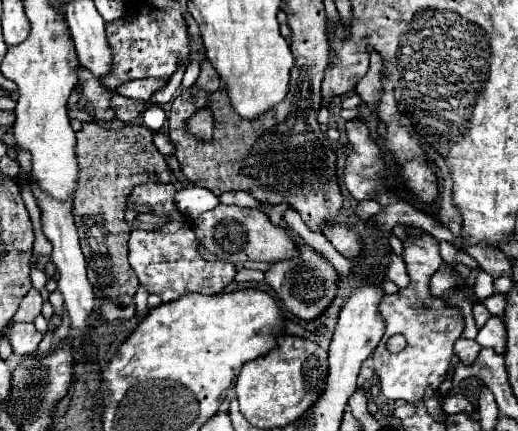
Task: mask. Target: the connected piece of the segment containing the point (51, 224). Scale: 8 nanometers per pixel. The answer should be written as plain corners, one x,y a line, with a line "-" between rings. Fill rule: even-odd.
29,181
29,183
31,183
31,193
33,193
33,197
35,197
35,201
37,201
39,209
41,209
43,235
53,245
51,261
57,265
57,271
59,271
59,281
57,283
59,283
59,291
65,297
65,307
69,311
71,329
75,329
75,333
85,333
87,331
87,319
91,315
95,297
93,297
93,287
91,287
89,279
87,279
87,273
85,273
85,257
81,253
77,228
73,223
73,213
71,213
73,203
71,201
65,201
65,203
57,201
51,195
43,193
35,181

